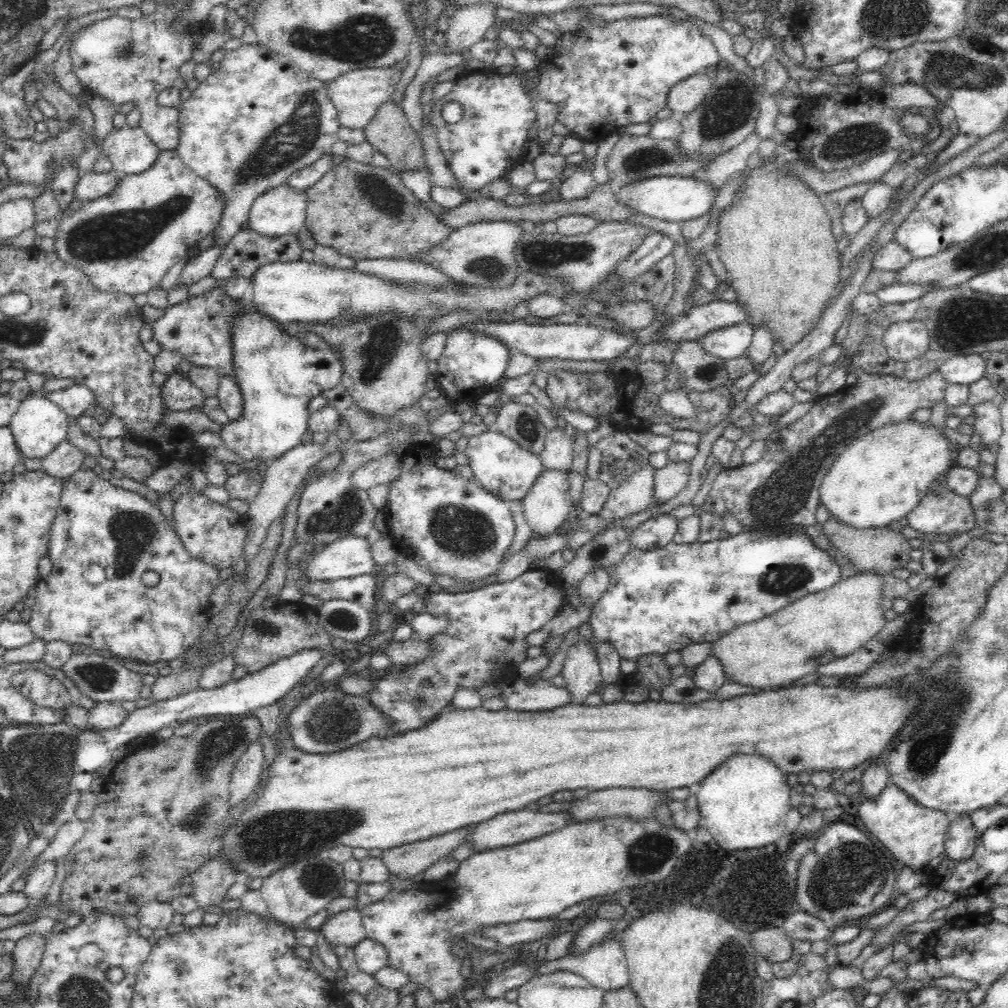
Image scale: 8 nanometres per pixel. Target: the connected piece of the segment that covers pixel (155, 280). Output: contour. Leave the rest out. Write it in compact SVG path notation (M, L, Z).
M160 149L160 154L158 154L155 164L150 166L148 170L141 174L122 176L110 194L96 198L96 200L81 202L77 204L68 215L62 217L58 222L56 234L53 236L53 248L60 261L80 269L80 271L88 277L88 283L90 283L94 289L98 289L98 291L124 293L132 296L142 293L146 294L149 290L160 287L160 282L168 270L177 262L186 258L186 256L190 254L188 250L194 248L194 246L196 247L199 240L208 236L208 234L218 226L222 216L222 208L224 208L224 203L222 203L220 193L218 193L206 179L200 178L183 164L183 160L178 156L177 149Z

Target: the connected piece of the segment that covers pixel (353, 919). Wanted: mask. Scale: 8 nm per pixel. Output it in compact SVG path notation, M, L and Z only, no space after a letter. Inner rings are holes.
M360 908L329 915L319 929L329 944L353 947L366 938Z

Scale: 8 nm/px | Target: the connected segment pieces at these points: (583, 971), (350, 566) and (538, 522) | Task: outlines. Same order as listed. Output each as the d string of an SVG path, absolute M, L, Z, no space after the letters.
M602 940L584 954L566 955L548 962L540 962L539 972L549 974L570 971L586 978L595 988L604 992L629 985L627 958L620 941Z
M369 536L338 538L310 559L305 575L310 580L338 580L372 574L371 544Z
M543 468L524 498L524 515L531 530L551 535L572 510L567 471Z

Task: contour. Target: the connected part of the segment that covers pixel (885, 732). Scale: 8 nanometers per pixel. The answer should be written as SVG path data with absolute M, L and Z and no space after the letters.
M302 678L302 680L300 680L300 682L297 682L297 683L296 683L296 684L294 684L294 686L293 686L293 687L292 687L292 688L291 688L291 689L290 689L290 690L289 690L289 691L288 691L288 692L286 692L286 694L284 694L284 696L282 696L282 698L280 698L280 700L278 700L278 701L277 701L277 702L276 702L276 703L274 703L274 704L270 704L270 705L268 705L268 706L264 706L264 707L262 707L262 708L257 708L257 709L256 709L256 710L254 710L254 711L253 711L253 712L251 712L251 715L254 715L254 716L256 716L256 717L258 717L258 720L259 720L259 721L260 721L260 727L262 727L262 731L263 731L263 733L265 733L265 734L266 734L266 735L267 735L267 736L269 736L269 737L270 737L270 738L271 738L271 739L272 739L272 740L273 740L273 745L274 745L274 749L275 749L275 754L274 754L274 756L273 756L273 761L272 761L272 762L271 762L271 764L270 764L270 765L269 765L269 767L268 767L268 768L267 768L267 770L262 770L262 773L261 773L261 774L260 774L260 776L261 776L261 775L262 775L262 774L263 774L263 772L264 772L264 771L266 771L266 772L267 772L267 775L266 775L266 778L265 778L265 779L262 779L262 778L260 778L260 779L259 779L259 782L258 782L258 784L259 784L259 791L257 791L257 790L255 790L255 789L256 789L256 788L255 788L255 786L254 786L254 790L252 790L252 793L253 793L253 794L255 794L255 796L254 796L254 798L251 798L251 801L249 801L249 797L248 797L248 798L244 798L244 800L242 800L242 802L240 802L240 803L242 803L242 804L243 804L243 810L242 810L242 811L241 811L241 812L240 812L240 814L239 814L239 817L237 817L237 818L234 818L234 819L232 819L232 820L231 820L231 823L230 823L230 824L226 824L226 826L224 826L224 827L223 827L223 829L222 829L222 830L221 830L221 832L222 832L222 834L220 834L220 836L221 836L221 837L220 837L220 838L218 838L218 839L217 839L217 840L216 840L216 844L215 844L215 848L214 848L214 849L213 849L213 851L212 851L212 854L214 854L214 856L215 856L215 858L223 858L223 860L227 860L227 864L231 864L231 866L232 866L232 867L233 867L233 868L234 868L234 869L235 869L235 870L236 870L236 871L237 871L237 874L241 874L241 873L244 873L244 874L246 874L246 877L248 877L248 879L249 879L249 880L251 880L251 883L252 883L252 885L257 885L257 884L258 884L258 883L259 883L259 882L261 882L261 881L262 881L262 880L263 880L263 879L264 879L264 878L268 878L268 876L270 876L270 874L274 874L274 873L276 873L276 870L282 870L282 868L286 868L286 866L288 866L288 865L290 865L290 864L294 864L294 862L302 862L302 860L308 860L308 858L314 858L314 857L316 857L316 856L317 856L317 855L319 855L319 854L321 854L321 853L323 853L323 852L326 852L326 851L327 851L327 850L330 850L330 848L336 848L336 846L350 846L350 847L351 847L351 848L352 848L352 849L356 849L356 848L362 848L362 849L366 849L366 850L367 850L367 851L370 851L370 850L372 850L372 849L378 849L378 850L380 850L380 851L384 851L384 850L388 850L388 848L395 848L395 847L396 847L396 846L403 846L403 844L408 844L408 843L412 843L412 842L417 842L417 841L420 841L420 840L427 840L427 839L428 839L428 838L431 838L431 837L434 837L434 836L436 836L436 835L441 835L441 834L446 834L446 832L452 832L452 830L456 830L456 828L464 828L464 827L465 827L465 826L470 826L470 824L477 824L477 823L479 823L479 822L482 822L482 821L487 821L487 820L488 820L488 819L489 819L489 818L494 818L494 816L496 816L496 815L497 815L497 814L502 814L502 813L505 813L505 812L508 812L508 811L514 811L514 810L518 810L518 809L524 809L524 808L526 808L526 806L527 806L527 805L528 805L528 804L530 804L530 802L536 802L536 801L537 801L537 800L540 800L540 798L542 798L542 797L543 797L543 796L548 796L548 794L550 794L550 795L551 795L551 794L554 794L554 792L558 792L558 791L559 791L559 790L571 790L571 791L573 791L573 790L576 790L576 789L577 789L577 788L587 788L587 789L588 789L588 790L590 790L590 791L595 791L595 790L602 790L602 789L607 789L607 788L618 788L618 787L632 787L632 788L639 788L639 789L650 789L650 790L658 790L658 791L669 791L669 790L672 790L672 789L673 789L673 788L682 788L682 786L687 786L687 787L692 787L692 788L695 788L695 787L697 787L697 786L698 786L698 784L699 784L699 782L700 782L700 780L702 780L702 778L706 778L706 776L708 776L708 774L710 774L710 772L712 772L712 770L714 770L714 768L716 768L716 766L718 766L718 764L722 764L722 762L724 762L724 760L726 760L726 758L730 758L730 754L738 754L738 752L741 752L741 753L742 753L742 754L761 754L761 755L762 755L762 756L767 756L767 757L768 757L768 758L770 758L770 760L771 760L771 761L772 761L772 762L774 762L774 764L775 764L775 765L776 765L776 766L777 766L777 767L778 767L778 768L780 768L780 770L782 770L782 772L784 772L784 774L786 774L786 775L787 775L787 774L797 774L797 775L800 775L800 776L801 776L801 777L802 777L802 778L803 778L803 779L804 779L804 778L805 778L805 777L806 777L806 776L807 776L807 775L808 775L808 774L809 774L809 773L810 773L810 772L812 772L812 770L839 770L839 771L841 771L841 772L846 772L846 771L847 771L847 770L850 770L850 769L851 769L851 768L854 768L854 767L855 767L855 766L858 766L858 764L862 764L862 762L864 762L864 760L870 760L870 758L876 758L876 756L878 756L878 754L880 754L880 752L882 752L882 750L884 750L884 748L886 748L886 746L890 746L890 740L892 740L892 738L894 738L894 736L896 736L896 734L898 734L898 730L900 730L900 728L902 728L902 726L904 726L904 722L906 722L906 720L908 720L908 718L912 718L912 714L914 714L914 710L916 710L916 708L918 708L918 704L920 704L920 692L918 692L918 690L912 690L912 688L911 688L911 687L907 687L907 688L904 688L904 687L901 687L901 688L900 688L900 686L896 686L896 688L888 688L888 689L886 689L886 688L880 688L880 687L879 687L879 686L878 686L878 687L867 687L867 688L858 688L858 689L848 689L848 688L844 688L844 687L838 687L838 686L826 686L826 685L820 685L820 684L818 684L818 683L811 683L811 684L806 684L806 685L805 685L805 686L792 686L792 687L787 687L787 688L786 688L786 689L779 689L779 690L776 690L776 689L775 689L775 688L774 688L774 689L765 689L765 690L763 690L763 691L761 691L761 692L758 692L758 693L756 693L756 694L754 694L754 693L753 693L753 694L744 694L744 695L741 695L741 696L736 696L736 697L734 697L734 698L732 698L732 699L729 699L729 700L716 700L716 699L711 699L711 698L710 698L710 699L708 699L708 700L707 700L707 701L704 701L704 702L699 702L699 703L698 703L698 704L691 704L691 705L684 705L684 704L676 704L676 703L672 703L672 702L664 702L664 701L662 701L662 700L661 700L661 701L641 701L641 702L639 702L639 703L631 703L631 702L628 702L628 701L624 701L624 700L623 700L623 701L619 701L619 702L618 702L618 701L616 701L616 702L613 702L613 703L604 703L604 704L603 704L603 705L600 705L600 706L588 706L588 705L574 705L574 704L572 704L572 703L568 703L568 704L565 704L565 705L564 705L564 706L559 706L559 707L558 707L558 708L554 708L554 710L547 710L547 711L544 711L544 712L520 712L520 711L518 711L518 710L510 710L510 709L509 709L509 708L506 708L506 709L502 709L502 710L497 710L497 711L491 711L491 710L488 710L488 709L487 709L487 708L485 708L485 707L484 707L484 706L482 706L482 705L481 705L481 706L478 706L478 707L476 707L476 708L467 708L467 709L463 709L463 708L456 708L456 707L454 707L454 706L450 706L450 707L449 707L449 708L448 708L448 709L445 709L445 710L442 710L442 711L441 711L441 712L440 712L440 713L438 713L438 714L437 714L437 715L436 715L436 716L434 716L434 718L432 718L432 720L430 720L430 722L426 722L426 725L424 725L424 726L422 726L422 728L416 728L416 729L414 729L414 730L408 730L408 731L406 731L406 732L402 732L402 733L392 733L392 734L388 734L388 735L386 735L386 736L378 736L378 737L372 737L372 738L369 738L369 739L368 739L368 740L365 740L365 741L364 741L364 742L361 742L361 743L358 743L358 744L355 744L355 745L354 745L354 746L351 746L351 747L350 747L350 748L347 748L347 749L346 749L346 750L343 750L343 751L340 751L340 752L335 752L335 753L328 753L328 754L308 754L308 753L305 753L305 752L304 752L304 751L301 751L301 750L300 750L300 749L297 749L297 748L296 748L296 747L294 747L294 746L291 746L291 745L289 745L289 744L288 744L288 742L286 742L286 743L282 743L282 742L280 742L280 741L279 741L279 739L278 739L278 738L277 738L277 735L278 735L278 731L277 731L277 728L278 728L278 726L279 726L279 725L280 725L280 723L279 723L279 722L278 722L278 720L279 720L279 717L280 717L280 715L281 715L281 712L282 712L282 710L283 710L283 708L284 708L284 707L285 707L285 706L286 706L286 705L288 705L288 704L289 704L289 703L292 703L292 702L293 702L293 701L294 701L294 700L295 700L295 698L296 698L296 697L297 697L297 696L301 696L301 695L302 695L302 694L303 694L303 688L304 688L304 687L305 687L305 686L307 686L307 685L308 685L308 683L307 683L307 682L308 682L308 681L306 681L306 680L305 680L305 679L304 679L304 678Z

